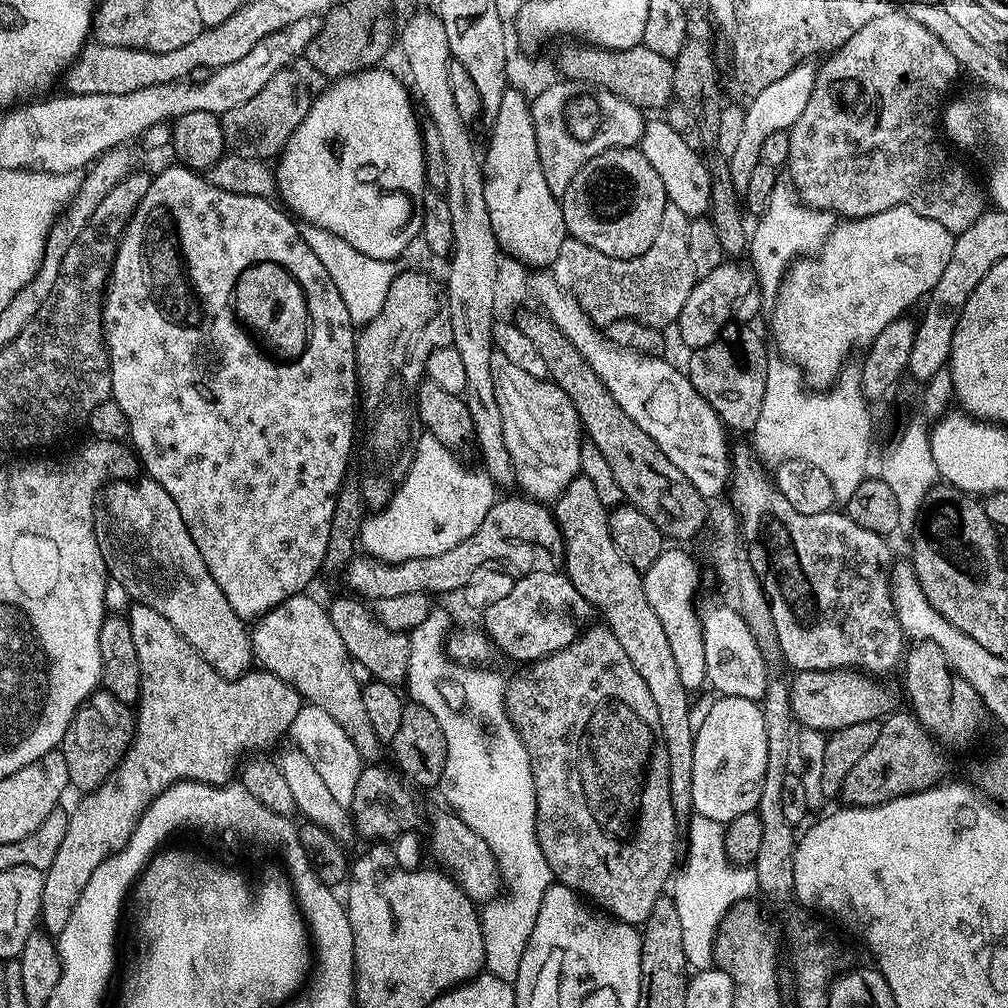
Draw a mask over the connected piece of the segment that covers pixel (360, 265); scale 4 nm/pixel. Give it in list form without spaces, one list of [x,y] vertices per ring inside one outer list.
[[[301,223],[299,230],[306,246],[310,246],[310,250],[314,250],[314,255],[318,257],[318,262],[322,262],[326,274],[330,274],[330,282],[334,282],[334,286],[338,286],[338,294],[342,294],[342,302],[346,306],[346,311],[350,313],[353,325],[369,324],[378,314],[378,310],[382,310],[382,302],[386,302],[386,294],[390,290],[394,278],[398,278],[406,270],[404,260],[370,258],[366,254],[354,250],[354,246],[350,246],[350,242],[342,242],[342,238],[338,238],[338,234],[330,234],[330,230],[322,230],[313,224]]]

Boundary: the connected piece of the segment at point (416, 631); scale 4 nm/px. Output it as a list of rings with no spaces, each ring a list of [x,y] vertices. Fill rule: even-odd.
[[[424,621],[411,630],[408,636],[410,666],[406,681],[407,695],[411,703],[426,706],[426,710],[434,714],[438,726],[442,726],[442,734],[446,734],[448,757],[442,781],[444,800],[448,803],[445,805],[458,818],[462,818],[462,822],[466,822],[466,826],[470,826],[470,830],[474,830],[474,834],[478,834],[478,838],[482,838],[496,856],[506,896],[508,892],[512,900],[489,900],[479,909],[480,929],[484,935],[484,966],[487,975],[515,985],[518,966],[522,966],[522,954],[530,942],[542,898],[554,883],[550,862],[546,862],[546,854],[542,854],[542,846],[536,841],[536,787],[532,777],[532,759],[528,756],[518,730],[512,725],[512,719],[508,717],[504,705],[505,681],[500,681],[492,672],[484,672],[488,670],[483,667],[456,663],[440,640],[442,636],[449,635],[450,628],[436,628],[436,622]]]

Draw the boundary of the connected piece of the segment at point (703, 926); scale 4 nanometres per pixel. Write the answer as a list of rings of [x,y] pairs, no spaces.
[[[693,813],[686,824],[686,858],[683,857],[681,868],[672,882],[672,901],[682,927],[683,953],[689,967],[695,971],[704,971],[713,965],[716,934],[721,922],[729,909],[747,901],[759,887],[753,867],[735,865],[729,859],[724,830],[725,825],[706,815]]]

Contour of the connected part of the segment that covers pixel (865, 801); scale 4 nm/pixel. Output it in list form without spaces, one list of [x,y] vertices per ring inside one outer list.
[[[897,710],[887,713],[883,718],[885,720],[880,724],[880,733],[874,741],[874,746],[866,750],[866,755],[850,770],[850,774],[846,774],[842,782],[839,799],[845,805],[853,808],[873,808],[875,804],[884,804],[910,792],[923,792],[926,788],[935,788],[952,768],[951,762],[948,761],[949,753],[933,740],[911,711]]]

